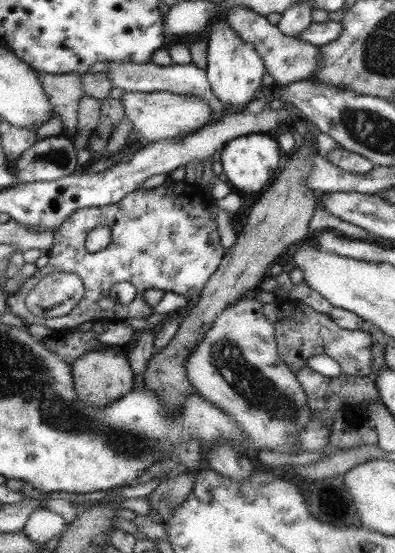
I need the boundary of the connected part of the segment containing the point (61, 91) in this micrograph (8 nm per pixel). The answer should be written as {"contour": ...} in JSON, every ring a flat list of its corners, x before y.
{"contour":[[37,72,39,82,49,96,53,114,63,122,65,130,77,128,77,100,83,98,79,74,45,74]]}

